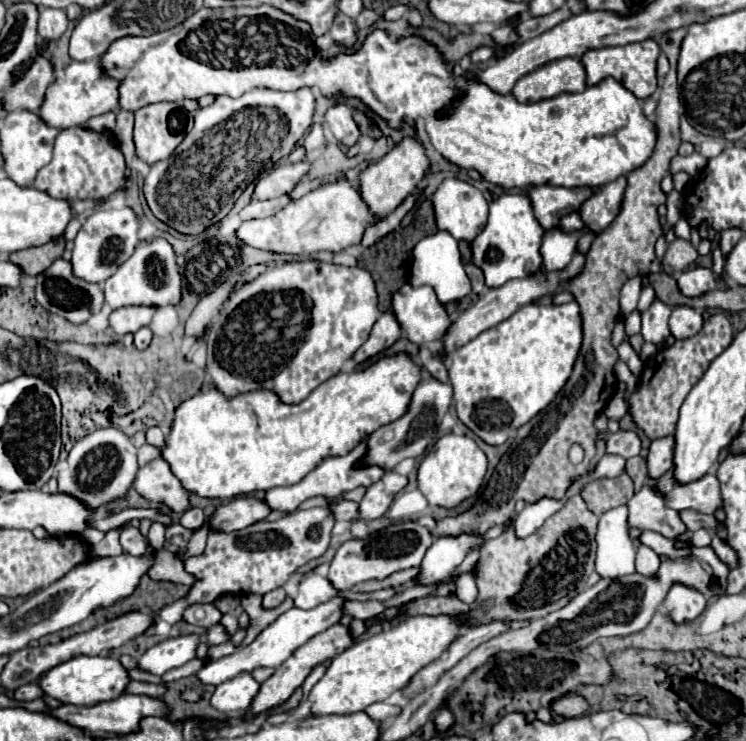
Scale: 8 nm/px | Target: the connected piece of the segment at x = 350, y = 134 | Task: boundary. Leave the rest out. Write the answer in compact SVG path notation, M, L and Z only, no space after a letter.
M334 104L326 110L326 116L324 116L328 128L332 130L334 138L346 146L352 146L358 138L360 138L360 132L358 132L358 126L352 118L352 112L350 112L350 106L346 104Z

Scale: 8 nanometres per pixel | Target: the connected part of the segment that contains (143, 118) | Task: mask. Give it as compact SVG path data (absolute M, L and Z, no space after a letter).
M158 102L136 110L134 146L136 146L138 158L146 164L154 164L172 156L176 146L186 136L186 124L188 124L188 112L178 102Z

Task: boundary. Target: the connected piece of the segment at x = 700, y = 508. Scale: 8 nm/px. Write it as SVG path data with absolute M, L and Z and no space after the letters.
M672 470L666 472L660 480L648 480L648 486L658 488L664 494L664 500L674 510L696 510L702 514L714 514L718 508L722 508L722 496L720 496L720 482L710 472L704 478L674 486L672 484Z

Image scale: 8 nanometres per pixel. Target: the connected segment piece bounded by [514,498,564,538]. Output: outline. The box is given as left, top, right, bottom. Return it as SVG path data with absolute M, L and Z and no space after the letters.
M542 498L536 504L526 504L526 508L518 514L514 532L516 536L524 538L536 532L552 514L556 514L564 506L564 500L552 500L552 498Z

